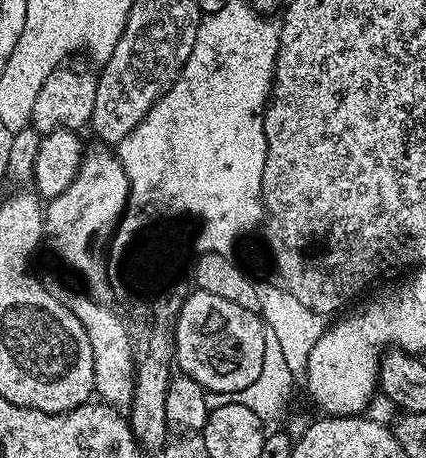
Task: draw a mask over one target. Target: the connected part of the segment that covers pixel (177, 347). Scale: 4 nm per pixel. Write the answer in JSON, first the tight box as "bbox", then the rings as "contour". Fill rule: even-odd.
{"bbox":[173,289,266,397],"contour":[[[196,289],[184,296],[179,317],[173,324],[173,353],[180,374],[190,375],[206,392],[218,391],[221,397],[233,397],[237,392],[247,389],[251,381],[259,378],[263,370],[263,341],[266,326],[260,315],[251,313],[239,305],[226,301],[224,297],[215,297],[215,293],[207,293]]]}

